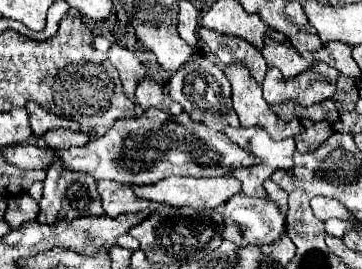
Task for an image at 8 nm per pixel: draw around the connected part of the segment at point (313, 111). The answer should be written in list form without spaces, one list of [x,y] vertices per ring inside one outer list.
[[[319,101],[319,105],[311,105],[311,107],[301,107],[295,105],[293,107],[293,115],[299,119],[311,119],[311,121],[327,121],[327,123],[335,123],[339,113],[333,105],[333,101]]]

